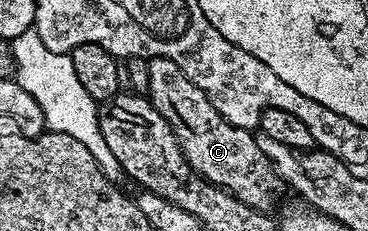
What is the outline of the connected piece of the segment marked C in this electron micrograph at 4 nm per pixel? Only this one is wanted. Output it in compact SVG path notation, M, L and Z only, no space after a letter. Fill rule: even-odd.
M159 56L150 60L148 66L148 99L156 111L165 118L167 126L174 131L178 145L182 147L184 158L188 158L188 162L202 179L222 188L225 192L232 194L240 202L252 206L258 212L269 213L274 210L270 208L277 206L278 195L282 192L282 184L284 188L284 180L278 177L279 169L264 154L264 150L260 150L257 135L251 129L229 124L216 110L216 106L212 106L206 92L200 90L200 86L196 86L192 82L192 78L188 78L188 74L184 74L184 70L180 70L180 66L176 66L176 62Z

